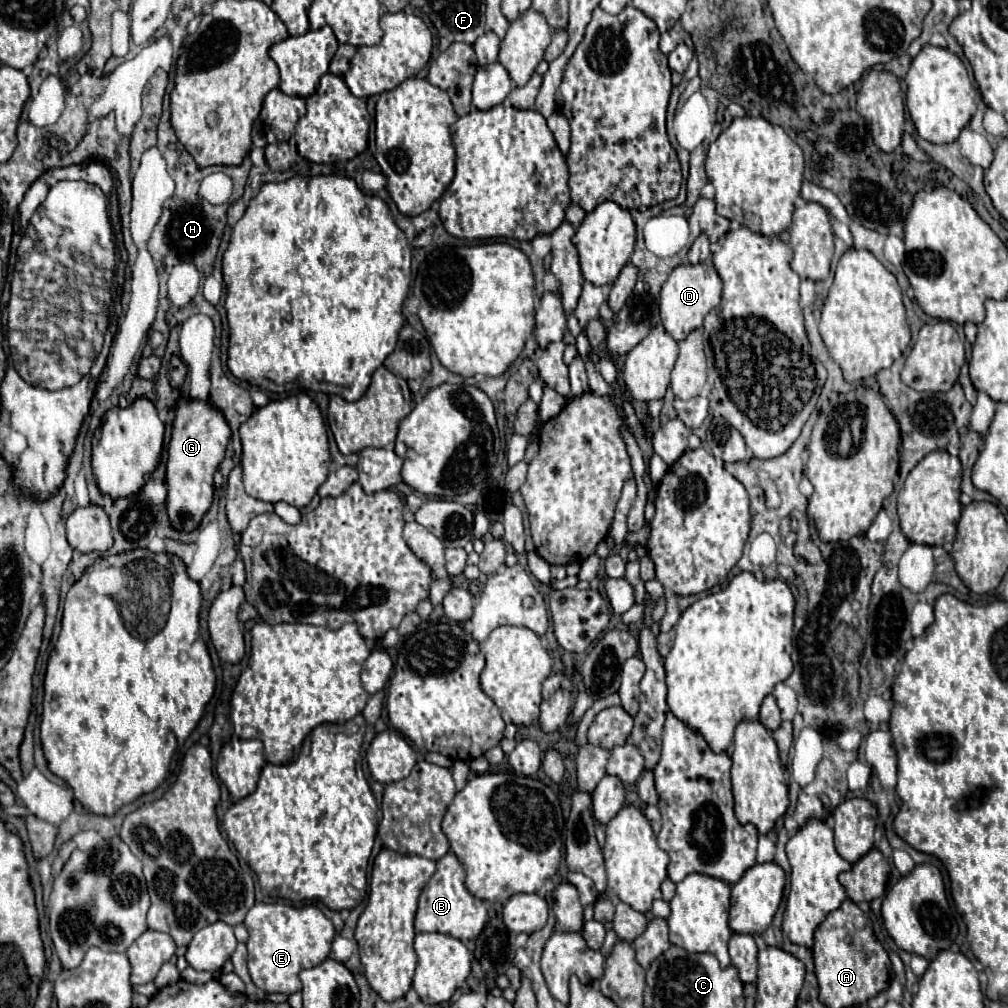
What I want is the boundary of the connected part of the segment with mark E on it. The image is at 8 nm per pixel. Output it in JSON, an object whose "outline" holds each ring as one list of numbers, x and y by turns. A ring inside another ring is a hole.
{"outline":[[255,903,245,917,245,927,249,931,249,973,253,983,265,993,291,995,301,991,299,973,325,961,335,939,333,923,315,905,293,907,281,903]]}

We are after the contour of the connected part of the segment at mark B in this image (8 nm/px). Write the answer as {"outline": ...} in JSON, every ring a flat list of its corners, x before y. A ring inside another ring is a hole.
{"outline":[[447,853,437,861,437,871,429,879,427,887,423,889,419,897,419,909,415,915,415,931,417,933,427,933,427,931,437,931,451,935,455,939,467,941,473,939,481,933,481,929,487,923,487,907,481,899,473,897,467,887,465,887,465,869,455,857,455,853]]}

